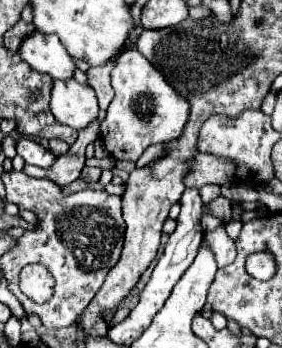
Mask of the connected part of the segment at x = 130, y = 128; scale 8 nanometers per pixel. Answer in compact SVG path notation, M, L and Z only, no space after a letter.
M129 49L119 57L111 71L111 85L115 97L101 123L101 139L115 159L137 161L149 145L165 143L181 135L189 117L189 103L175 93L165 77L137 49Z

